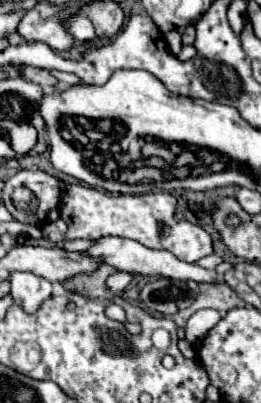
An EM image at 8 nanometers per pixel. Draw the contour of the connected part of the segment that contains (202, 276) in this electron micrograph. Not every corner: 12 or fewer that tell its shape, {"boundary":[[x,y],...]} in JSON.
{"boundary":[[103,237],[85,251],[149,277],[221,283],[199,265],[137,241]]}

